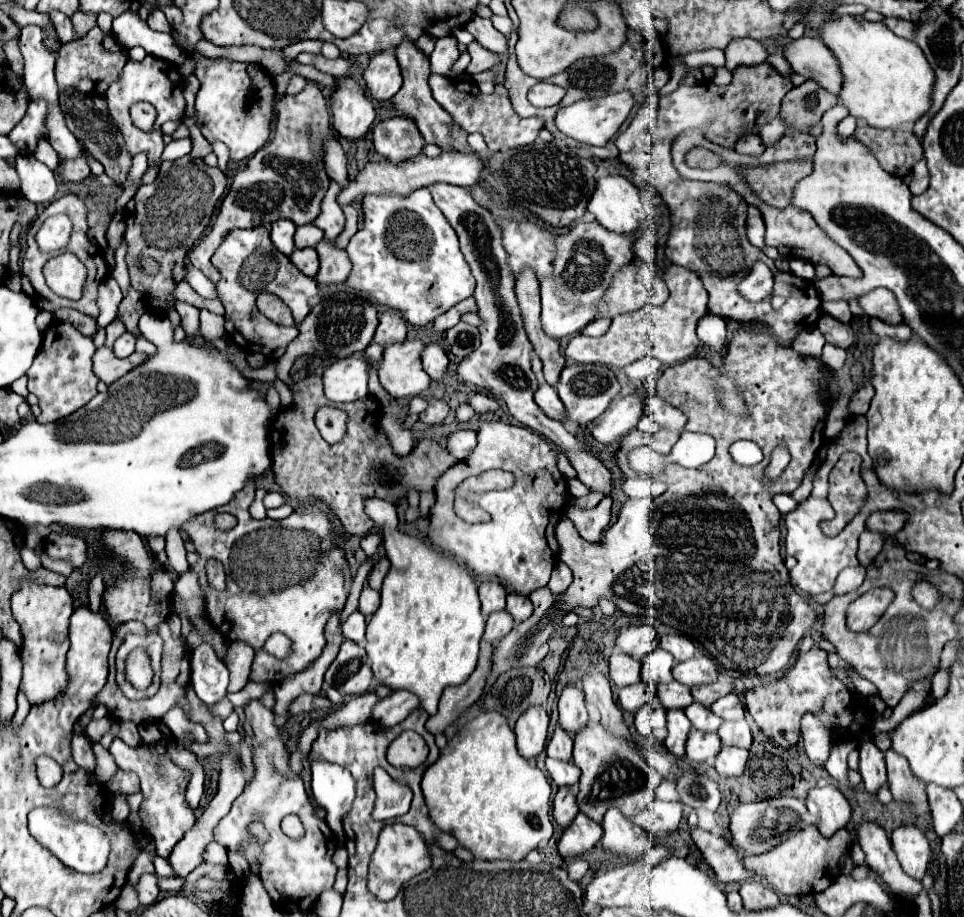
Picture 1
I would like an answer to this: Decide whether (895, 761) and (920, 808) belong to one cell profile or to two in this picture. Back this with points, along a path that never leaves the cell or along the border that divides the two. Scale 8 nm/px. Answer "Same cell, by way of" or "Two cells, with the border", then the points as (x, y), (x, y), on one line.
Same cell, by way of (908, 791)

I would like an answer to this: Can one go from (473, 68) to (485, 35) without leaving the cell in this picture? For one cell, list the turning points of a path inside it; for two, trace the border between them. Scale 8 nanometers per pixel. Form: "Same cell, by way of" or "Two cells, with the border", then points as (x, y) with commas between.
Two cells, with the border (474, 41), (481, 44), (483, 48), (487, 48), (487, 50), (503, 57)

